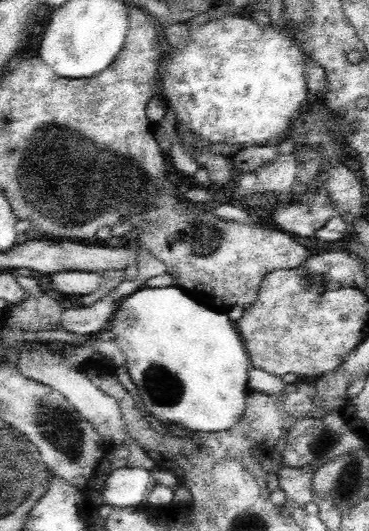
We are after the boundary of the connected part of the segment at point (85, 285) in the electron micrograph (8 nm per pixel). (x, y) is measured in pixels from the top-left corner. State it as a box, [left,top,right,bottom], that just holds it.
[49,270,103,296]

